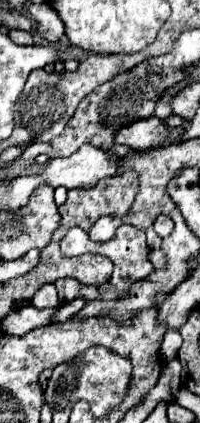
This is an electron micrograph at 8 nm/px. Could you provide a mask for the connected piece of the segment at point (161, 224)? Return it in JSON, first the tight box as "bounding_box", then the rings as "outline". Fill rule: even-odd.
{"bounding_box":[154,215,174,237],"outline":[[[160,215],[156,221],[154,221],[154,231],[160,235],[160,237],[168,237],[174,229],[174,223],[172,219],[168,219],[166,215]]]}

